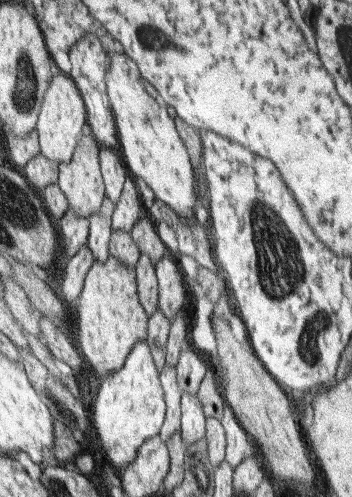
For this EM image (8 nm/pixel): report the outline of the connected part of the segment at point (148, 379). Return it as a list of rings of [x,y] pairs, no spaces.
[[[144,338],[131,349],[122,368],[103,375],[100,389],[93,395],[90,425],[100,439],[100,447],[112,464],[110,466],[118,473],[136,459],[141,444],[159,435],[166,413],[160,374]]]

